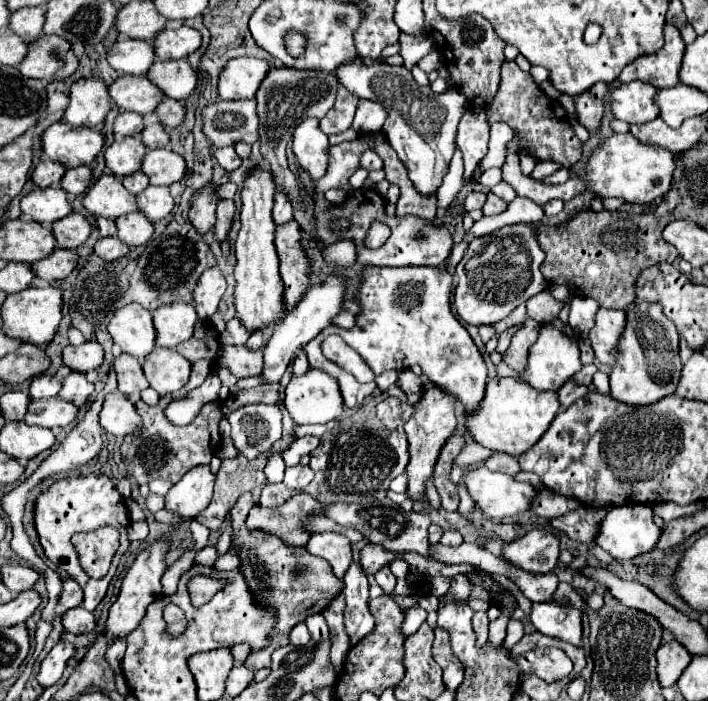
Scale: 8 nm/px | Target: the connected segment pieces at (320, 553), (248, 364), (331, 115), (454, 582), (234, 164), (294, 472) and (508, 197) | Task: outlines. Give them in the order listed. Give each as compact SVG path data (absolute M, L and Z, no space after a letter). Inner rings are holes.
M333 531L313 533L307 543L307 549L309 553L329 561L335 577L339 579L345 575L347 567L351 565L351 543L341 533L333 533Z
M223 345L219 353L219 363L229 367L237 379L257 377L259 367L263 367L263 355L261 351L251 351L245 345Z
M341 87L339 95L337 95L337 101L335 101L335 107L321 119L321 129L327 135L335 135L335 133L341 133L341 131L349 129L351 119L355 115L357 103L359 103L359 99L355 95L351 95L351 93L347 93Z
M455 575L455 577L451 577L449 595L453 595L459 601L467 601L469 593L471 593L471 583L469 583L467 575Z
M211 145L211 153L217 159L217 163L225 169L225 171L235 171L241 165L241 159L237 161L237 153L233 147L213 147Z
M293 465L293 467L287 467L285 469L285 477L283 477L283 483L291 489L297 489L301 491L305 485L309 485L313 479L313 471L309 465Z
M504 181L494 186L491 189L491 192L502 198L506 203L510 203L513 199L515 199L515 197L517 197L517 193L515 193L515 190L511 187L511 185Z

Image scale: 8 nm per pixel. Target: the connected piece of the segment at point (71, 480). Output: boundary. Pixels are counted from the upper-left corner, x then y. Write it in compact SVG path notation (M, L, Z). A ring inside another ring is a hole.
M87 473L87 475L77 475L77 477L67 477L67 479L59 479L55 481L49 489L45 489L37 501L35 501L35 529L39 535L39 543L45 549L45 557L55 563L61 571L65 571L73 581L77 581L83 589L83 607L87 611L93 611L99 601L105 597L109 581L119 565L121 555L127 551L129 547L129 539L127 539L127 527L129 527L129 513L127 507L121 499L121 495L115 489L115 483L103 475L103 473ZM111 525L121 533L121 545L115 553L115 559L111 563L109 573L103 579L91 579L81 563L73 543L71 543L71 535L77 531L93 531L95 527L105 527Z

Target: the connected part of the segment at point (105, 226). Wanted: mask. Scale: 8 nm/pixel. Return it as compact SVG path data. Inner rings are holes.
M99 217L99 219L97 219L97 229L99 229L99 237L117 235L115 221L113 221L113 219L107 219L107 217Z

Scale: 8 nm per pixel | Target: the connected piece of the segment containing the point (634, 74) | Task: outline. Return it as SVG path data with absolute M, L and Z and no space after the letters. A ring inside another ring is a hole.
M665 27L665 45L643 59L635 59L623 71L619 81L645 81L657 89L673 87L679 83L679 67L685 51L685 41L679 35L677 27Z

